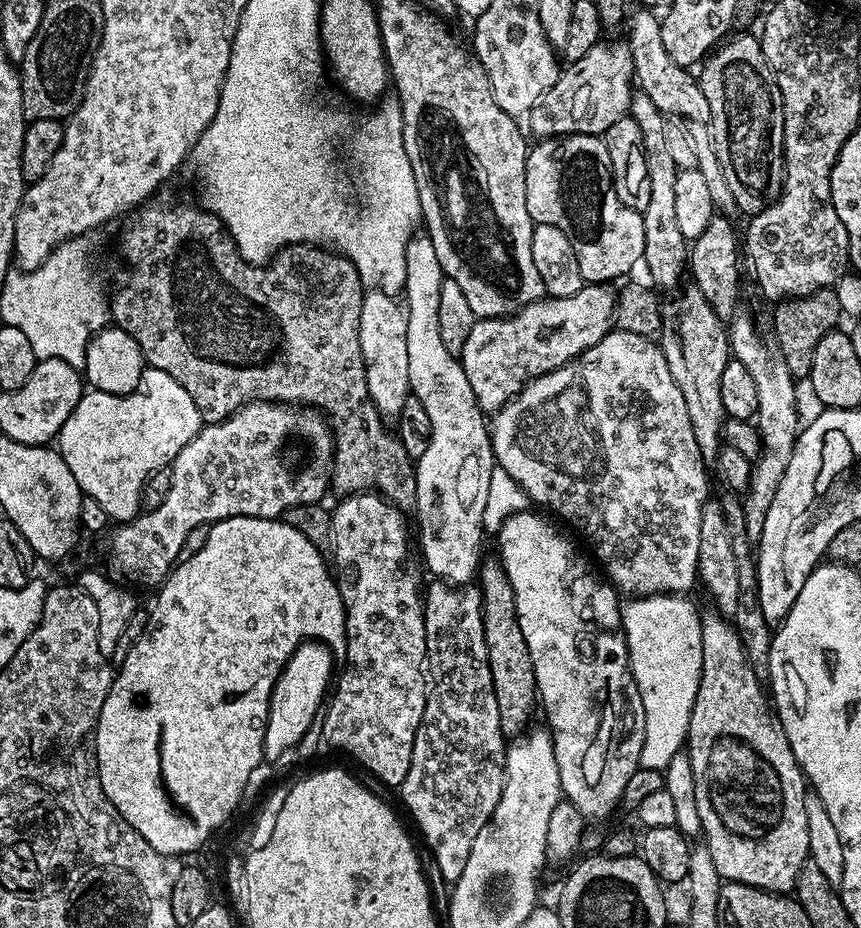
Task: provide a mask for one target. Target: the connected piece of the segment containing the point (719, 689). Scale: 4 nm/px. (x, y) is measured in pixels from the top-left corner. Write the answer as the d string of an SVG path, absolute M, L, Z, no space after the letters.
M715 610L700 612L702 626L702 678L698 682L698 698L694 698L694 710L690 714L686 751L690 758L690 770L694 772L694 802L698 802L698 818L702 818L703 847L710 850L714 866L718 870L721 881L737 880L739 884L761 888L767 892L791 893L796 886L796 879L802 870L804 861L809 859L808 847L810 837L806 834L806 781L803 770L794 758L794 750L790 750L790 742L784 733L780 717L776 715L770 703L769 693L756 675L752 663L746 658L740 635L736 633L736 625L731 619L725 618Z

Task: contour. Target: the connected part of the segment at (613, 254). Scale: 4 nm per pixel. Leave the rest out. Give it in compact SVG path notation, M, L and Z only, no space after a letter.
M550 136L529 147L526 158L526 210L530 210L533 225L558 226L558 230L570 238L578 258L578 270L582 270L582 278L589 284L613 282L643 261L646 242L643 215L618 202L618 194L612 185L610 154L606 154L606 146L599 136Z

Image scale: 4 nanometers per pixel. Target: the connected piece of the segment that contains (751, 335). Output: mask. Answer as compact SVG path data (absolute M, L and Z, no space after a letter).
M737 314L732 317L728 328L730 352L735 359L750 370L754 382L758 386L758 410L754 417L757 432L760 433L760 454L752 466L752 476L748 480L747 491L743 493L744 525L749 540L755 542L762 534L762 522L766 522L766 510L770 510L770 502L774 502L774 490L778 490L778 482L782 482L782 474L786 474L786 466L790 466L790 454L796 445L798 423L796 424L796 384L797 381L786 370L784 361L774 355L773 349L764 345L756 324L748 316Z

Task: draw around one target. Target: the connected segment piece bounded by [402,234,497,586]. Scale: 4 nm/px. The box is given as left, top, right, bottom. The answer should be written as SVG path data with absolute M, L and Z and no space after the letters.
M427 234L413 235L412 241L406 246L406 282L402 289L403 299L406 301L408 317L406 318L406 355L410 365L410 392L418 402L422 402L422 407L426 410L426 415L430 417L430 442L426 446L426 454L422 454L422 458L415 461L416 465L416 507L414 509L414 517L420 523L420 548L419 555L422 557L422 564L425 569L428 568L431 574L437 580L443 580L445 584L455 584L457 586L468 586L473 583L474 577L477 575L478 569L482 563L482 555L480 556L480 547L484 544L484 532L486 533L486 525L482 522L482 514L486 510L486 498L490 498L490 478L492 477L493 468L497 467L496 456L492 452L492 434L490 431L489 421L486 414L478 406L474 390L470 390L470 381L466 379L466 370L462 370L457 353L446 350L446 346L442 342L442 334L438 334L438 305L440 295L442 294L442 282L445 280L445 274L442 270L442 262L438 262L438 254L434 250L434 242L430 242Z

